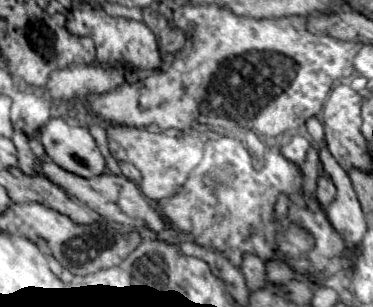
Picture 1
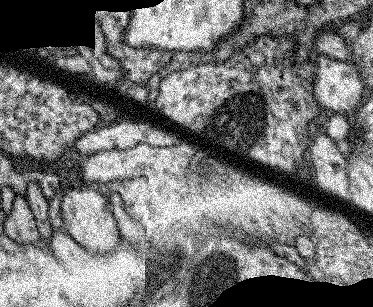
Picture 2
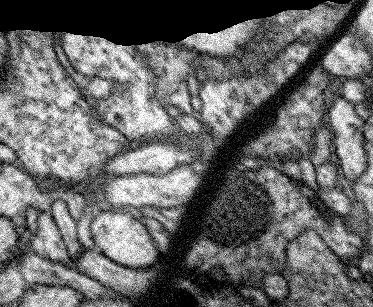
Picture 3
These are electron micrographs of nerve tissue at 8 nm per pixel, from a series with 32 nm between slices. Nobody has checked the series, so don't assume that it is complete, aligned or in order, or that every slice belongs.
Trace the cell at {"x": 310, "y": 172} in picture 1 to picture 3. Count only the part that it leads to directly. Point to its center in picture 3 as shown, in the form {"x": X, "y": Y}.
{"x": 328, "y": 175}

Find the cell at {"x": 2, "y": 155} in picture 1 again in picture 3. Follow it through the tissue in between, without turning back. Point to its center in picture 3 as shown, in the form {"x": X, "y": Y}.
{"x": 47, "y": 242}

